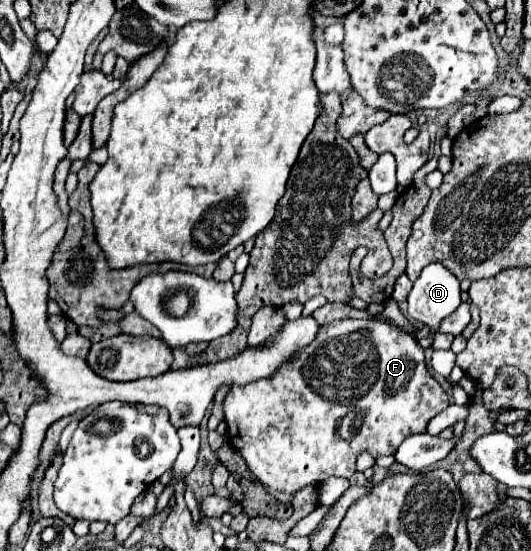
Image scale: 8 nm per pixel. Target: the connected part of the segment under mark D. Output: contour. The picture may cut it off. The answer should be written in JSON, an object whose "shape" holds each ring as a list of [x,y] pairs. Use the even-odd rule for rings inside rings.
{"shape":[[[442,263],[424,267],[408,295],[408,315],[430,327],[430,338],[420,341],[421,347],[429,347],[425,343],[430,345],[442,317],[448,317],[458,305],[460,281]]]}

